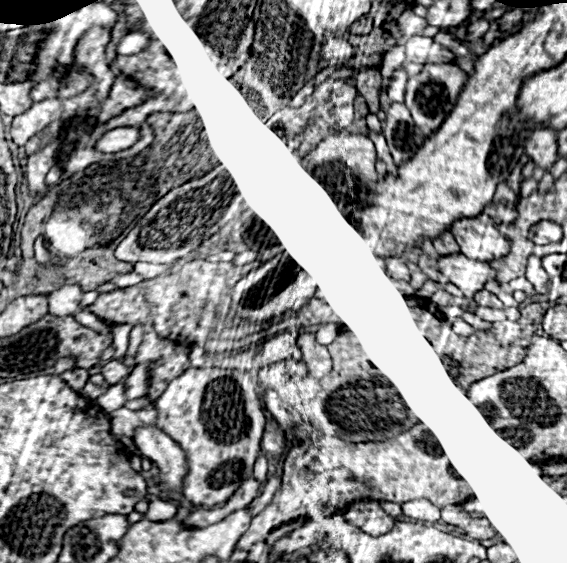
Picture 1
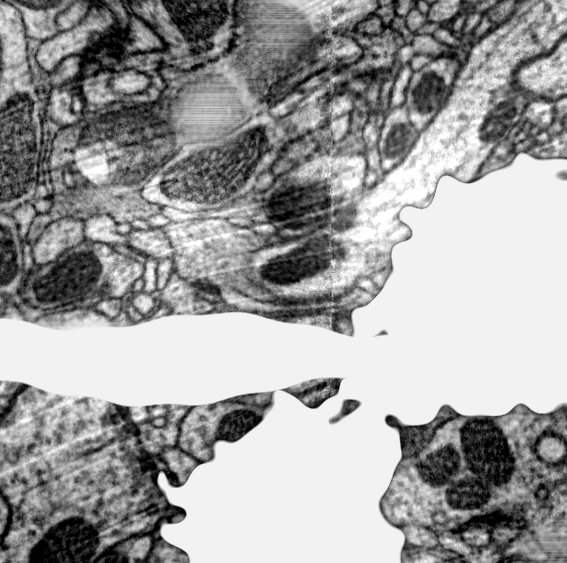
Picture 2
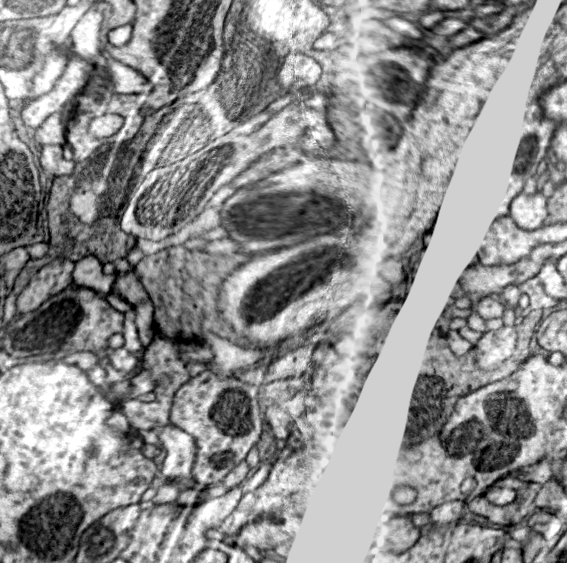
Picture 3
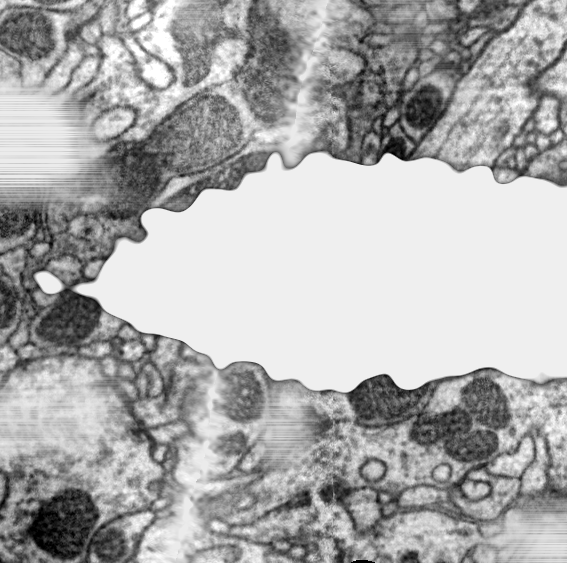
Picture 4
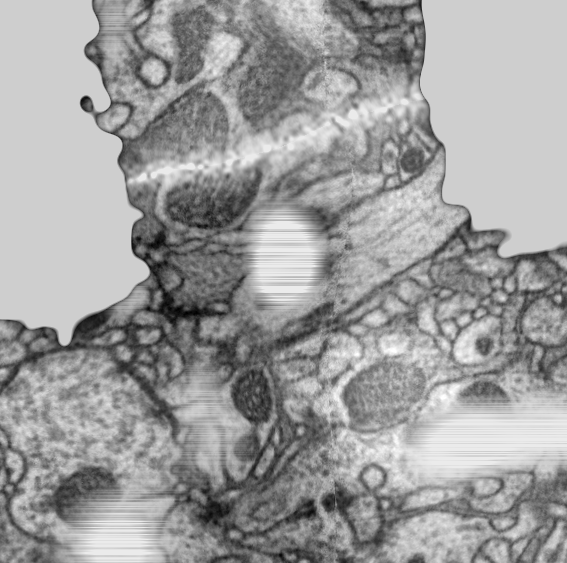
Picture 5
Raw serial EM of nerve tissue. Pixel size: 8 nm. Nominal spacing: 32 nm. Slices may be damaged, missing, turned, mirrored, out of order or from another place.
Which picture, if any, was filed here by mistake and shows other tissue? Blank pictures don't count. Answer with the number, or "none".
none

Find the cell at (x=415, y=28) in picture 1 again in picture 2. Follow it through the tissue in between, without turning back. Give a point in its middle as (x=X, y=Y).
(x=405, y=2)

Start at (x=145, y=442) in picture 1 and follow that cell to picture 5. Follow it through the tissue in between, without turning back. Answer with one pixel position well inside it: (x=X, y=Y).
(x=209, y=455)

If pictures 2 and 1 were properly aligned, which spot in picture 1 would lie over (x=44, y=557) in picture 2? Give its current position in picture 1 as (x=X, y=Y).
(x=12, y=526)

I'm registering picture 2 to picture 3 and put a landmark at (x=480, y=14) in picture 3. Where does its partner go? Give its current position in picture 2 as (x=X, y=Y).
(x=491, y=4)

